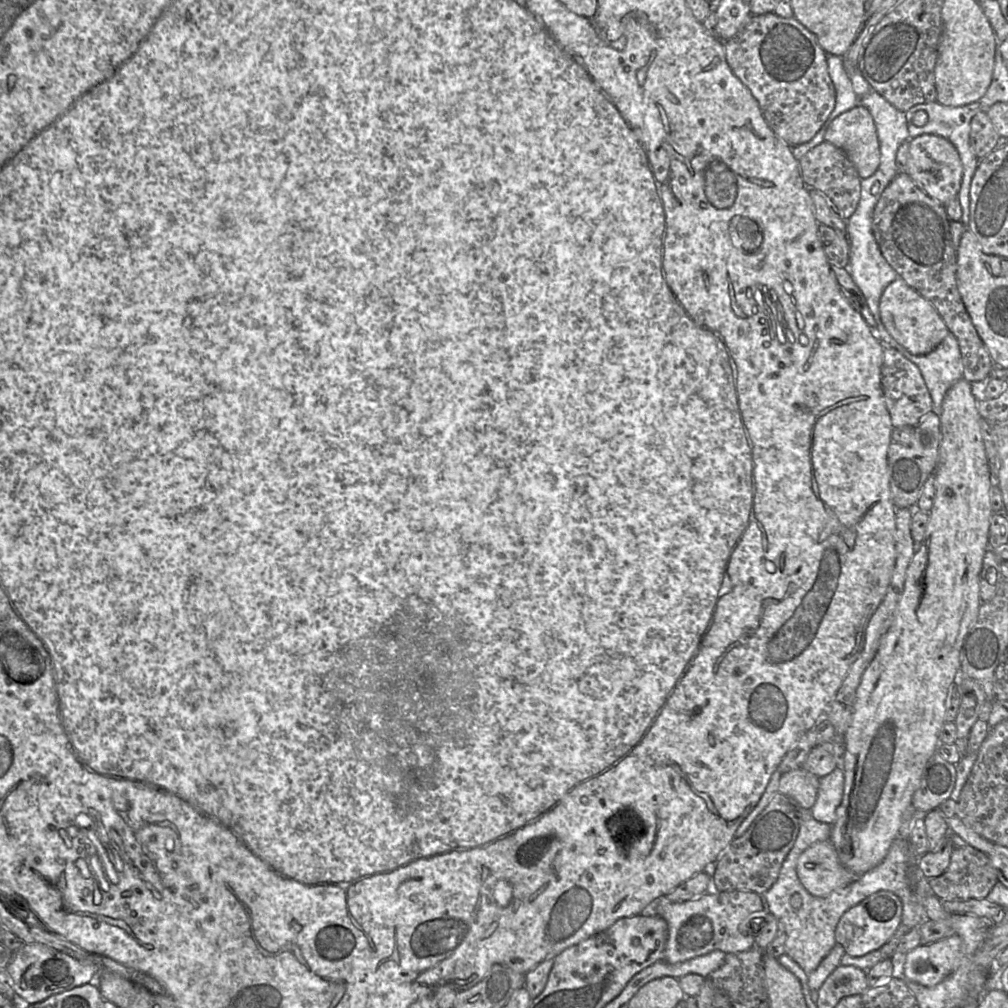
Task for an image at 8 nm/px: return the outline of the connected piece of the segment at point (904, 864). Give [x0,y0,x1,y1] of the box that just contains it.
[763,808,927,976]

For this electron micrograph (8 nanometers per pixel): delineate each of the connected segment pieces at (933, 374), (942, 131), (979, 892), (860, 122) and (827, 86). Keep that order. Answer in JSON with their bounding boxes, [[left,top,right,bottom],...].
[[898,333,963,416],[906,101,986,224],[929,832,998,901],[824,103,880,179],[723,12,836,146]]

